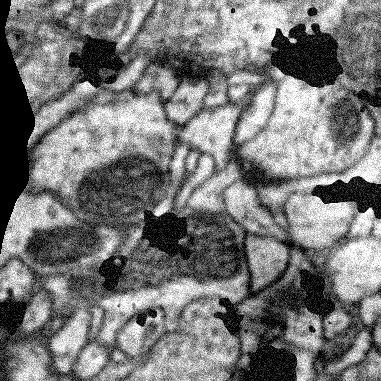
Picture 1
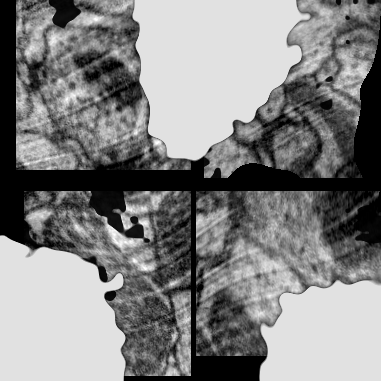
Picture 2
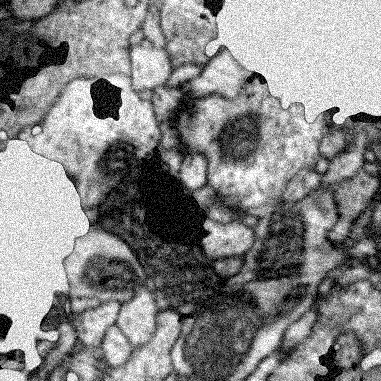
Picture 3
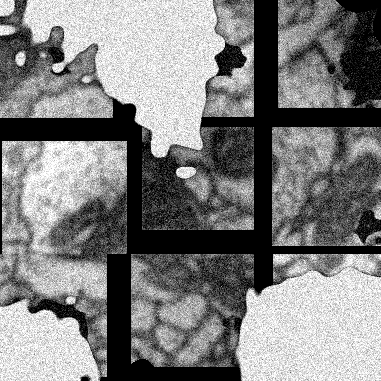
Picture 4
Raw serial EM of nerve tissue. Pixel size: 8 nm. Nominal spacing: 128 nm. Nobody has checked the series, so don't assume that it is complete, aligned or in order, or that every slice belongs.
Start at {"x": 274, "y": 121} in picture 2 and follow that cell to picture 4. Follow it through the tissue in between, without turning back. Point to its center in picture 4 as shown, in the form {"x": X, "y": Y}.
{"x": 140, "y": 316}

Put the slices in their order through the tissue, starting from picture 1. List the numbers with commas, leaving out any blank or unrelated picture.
1, 2, 3, 4

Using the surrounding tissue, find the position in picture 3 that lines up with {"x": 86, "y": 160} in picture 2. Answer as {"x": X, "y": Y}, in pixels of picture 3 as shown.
{"x": 277, "y": 193}

